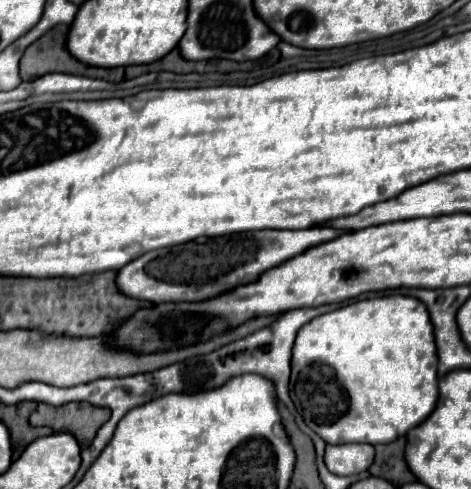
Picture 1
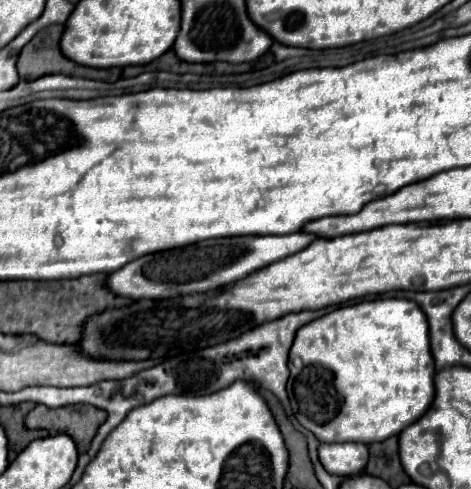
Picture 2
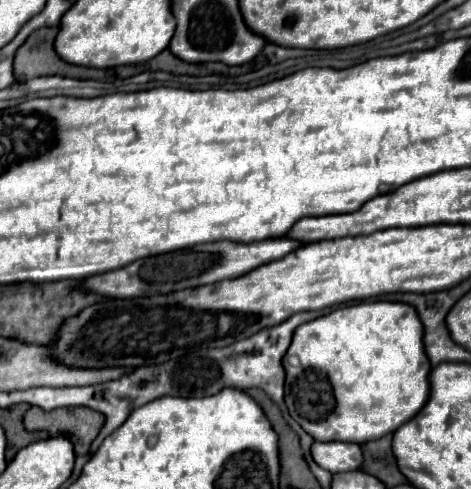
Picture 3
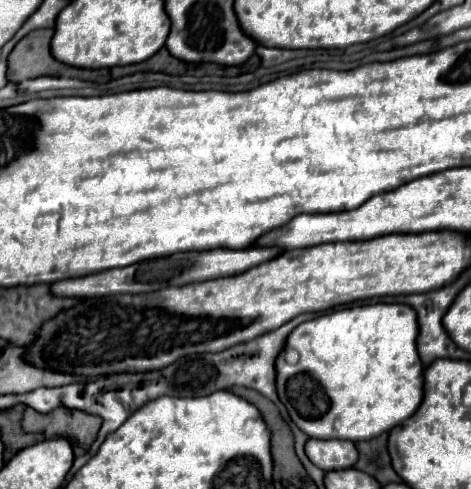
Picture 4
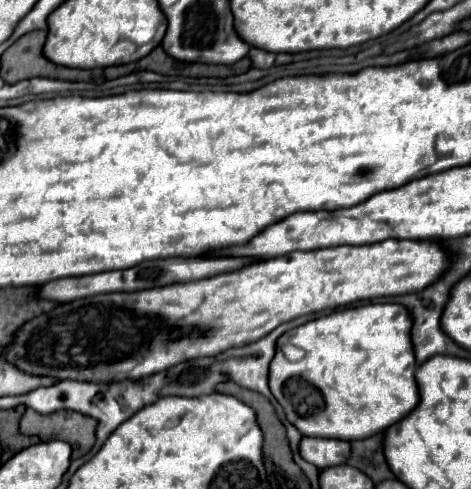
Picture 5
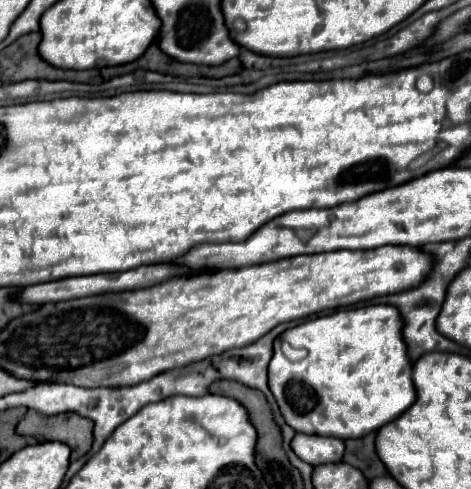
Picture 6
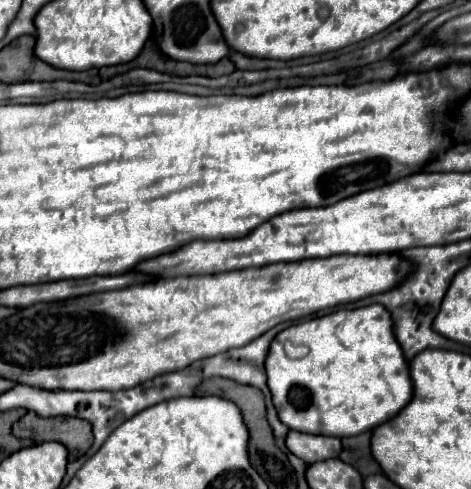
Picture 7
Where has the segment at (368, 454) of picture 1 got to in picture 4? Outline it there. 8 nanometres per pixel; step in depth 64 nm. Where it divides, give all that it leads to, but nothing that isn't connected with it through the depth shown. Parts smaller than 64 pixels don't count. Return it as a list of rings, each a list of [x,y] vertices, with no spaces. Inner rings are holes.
[[[308,440],[306,456],[312,464],[322,468],[324,472],[336,470],[336,468],[352,468],[358,460],[356,446],[346,440]]]

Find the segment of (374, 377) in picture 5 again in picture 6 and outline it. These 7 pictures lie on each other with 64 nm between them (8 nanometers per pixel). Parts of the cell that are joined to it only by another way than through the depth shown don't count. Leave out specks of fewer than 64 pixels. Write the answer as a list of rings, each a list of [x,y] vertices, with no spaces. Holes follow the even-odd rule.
[[[386,304],[336,310],[334,314],[308,320],[282,332],[274,340],[274,354],[268,364],[268,384],[288,426],[296,432],[342,440],[376,432],[384,424],[396,420],[416,400],[412,362],[406,354],[404,340],[400,340],[400,316],[396,316],[396,308]]]

